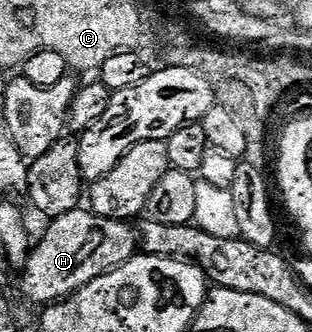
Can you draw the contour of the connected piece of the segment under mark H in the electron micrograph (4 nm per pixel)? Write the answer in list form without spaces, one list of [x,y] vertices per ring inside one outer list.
[[[76,207],[53,219],[40,242],[29,251],[20,278],[20,290],[34,304],[61,301],[92,283],[105,272],[128,262],[138,250],[135,229],[127,221],[100,217],[91,209]]]

